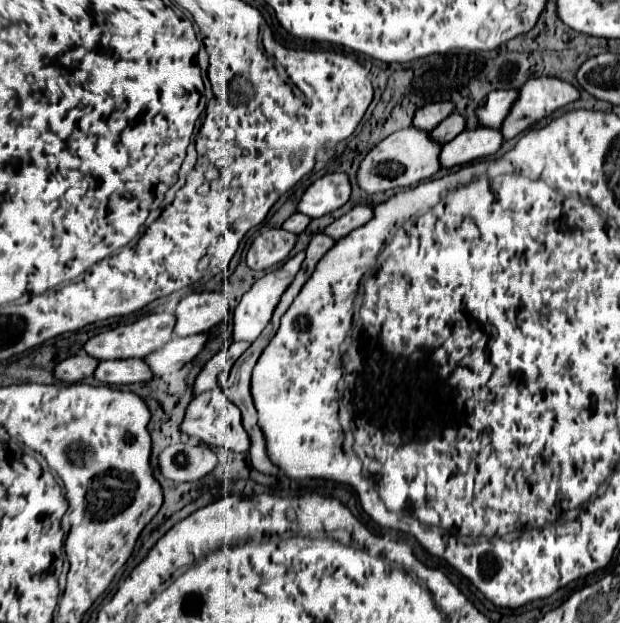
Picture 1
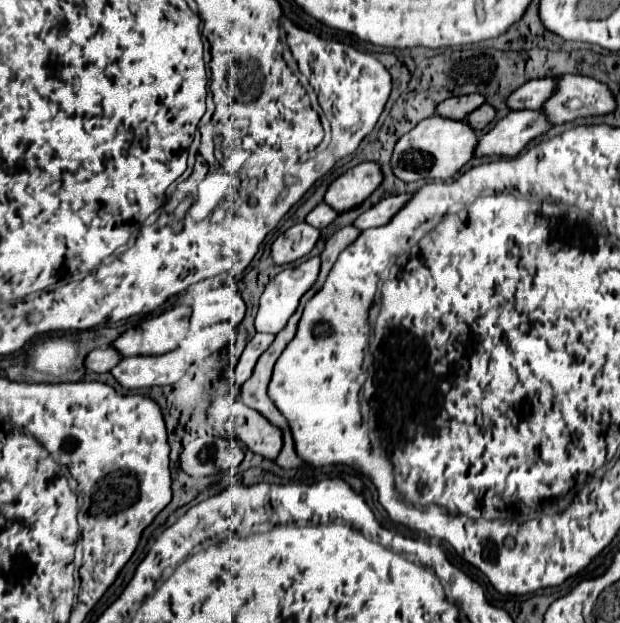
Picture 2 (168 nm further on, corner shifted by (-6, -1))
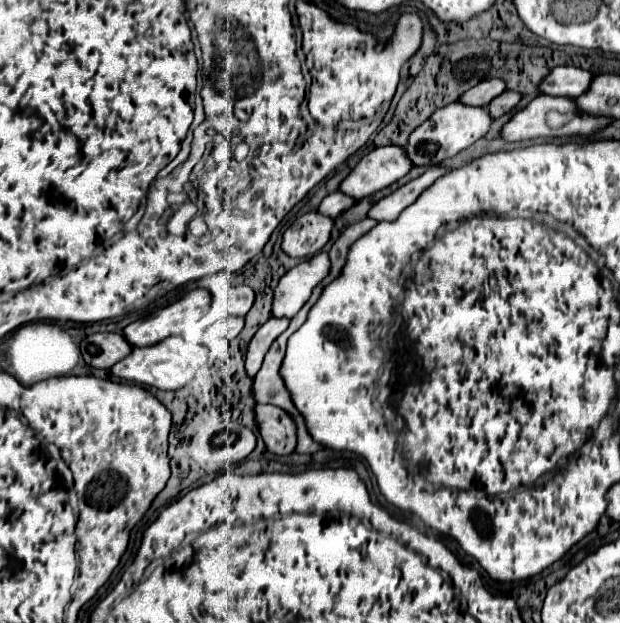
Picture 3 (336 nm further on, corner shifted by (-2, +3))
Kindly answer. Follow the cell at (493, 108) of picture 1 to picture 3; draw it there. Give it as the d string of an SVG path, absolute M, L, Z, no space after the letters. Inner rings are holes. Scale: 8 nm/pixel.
M557 66L543 78L543 82L539 84L539 92L549 96L575 98L589 88L591 76L591 72L577 66Z

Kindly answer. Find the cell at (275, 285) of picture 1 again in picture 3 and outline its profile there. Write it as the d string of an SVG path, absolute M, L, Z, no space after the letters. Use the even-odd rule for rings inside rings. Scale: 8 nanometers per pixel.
M317 252L305 262L299 262L289 272L279 278L279 284L273 290L271 318L293 318L303 302L311 296L311 290L327 276L329 256Z

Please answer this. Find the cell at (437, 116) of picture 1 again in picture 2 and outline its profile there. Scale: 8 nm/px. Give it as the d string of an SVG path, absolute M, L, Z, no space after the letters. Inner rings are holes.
M469 94L469 96L455 96L437 106L437 114L453 118L453 120L465 120L475 108L479 108L485 102L481 94Z

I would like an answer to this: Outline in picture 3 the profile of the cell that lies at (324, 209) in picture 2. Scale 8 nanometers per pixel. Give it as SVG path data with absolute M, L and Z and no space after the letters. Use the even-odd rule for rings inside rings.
M333 192L333 194L329 194L327 198L323 198L323 202L321 202L321 206L319 206L319 214L335 218L335 216L339 216L341 212L349 210L353 204L355 204L353 198L345 196L345 194L341 194L341 192Z

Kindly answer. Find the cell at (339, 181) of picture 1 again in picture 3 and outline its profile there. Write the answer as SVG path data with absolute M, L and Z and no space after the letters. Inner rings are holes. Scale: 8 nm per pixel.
M379 146L359 160L359 164L339 184L339 192L361 200L397 182L411 168L413 164L407 162L407 156L403 156L403 148Z

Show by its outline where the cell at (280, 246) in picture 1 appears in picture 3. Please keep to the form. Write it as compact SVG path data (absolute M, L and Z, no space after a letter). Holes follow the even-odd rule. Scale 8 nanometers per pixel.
M309 212L297 218L285 232L281 250L293 258L307 258L321 250L333 228L333 218L327 218L319 212Z

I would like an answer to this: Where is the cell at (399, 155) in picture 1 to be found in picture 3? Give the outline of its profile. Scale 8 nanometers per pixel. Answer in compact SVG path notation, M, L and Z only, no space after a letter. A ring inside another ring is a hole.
M459 102L447 104L409 134L405 154L413 166L439 166L443 160L457 156L461 150L469 148L473 142L483 138L489 130L489 124L491 118L487 116L487 108L473 108Z

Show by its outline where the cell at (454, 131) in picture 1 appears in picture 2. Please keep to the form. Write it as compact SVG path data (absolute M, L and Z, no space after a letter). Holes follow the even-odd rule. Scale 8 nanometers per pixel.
M483 104L481 108L477 108L473 114L469 114L469 118L467 118L467 122L477 130L477 132L481 132L493 118L495 118L495 108L491 106L491 104Z

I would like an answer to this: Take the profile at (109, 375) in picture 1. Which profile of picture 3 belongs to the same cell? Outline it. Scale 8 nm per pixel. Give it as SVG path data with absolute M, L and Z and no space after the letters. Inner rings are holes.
M171 336L163 340L159 346L147 346L147 348L133 348L131 354L123 360L119 360L111 372L117 378L143 384L143 386L153 386L159 390L179 390L183 388L195 374L195 370L207 360L207 348L203 346L191 346L179 336Z

